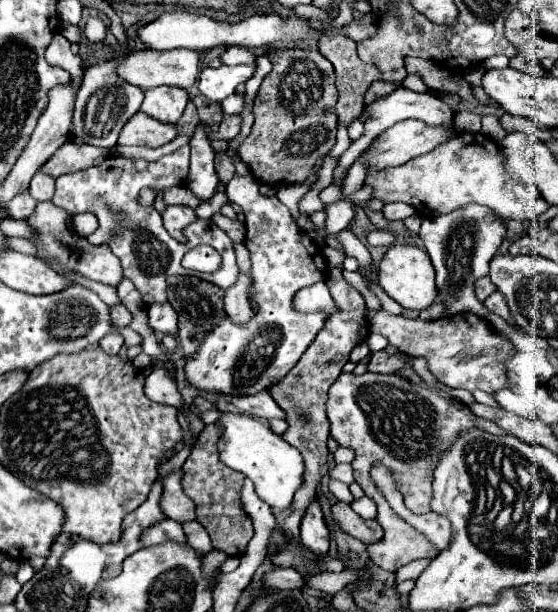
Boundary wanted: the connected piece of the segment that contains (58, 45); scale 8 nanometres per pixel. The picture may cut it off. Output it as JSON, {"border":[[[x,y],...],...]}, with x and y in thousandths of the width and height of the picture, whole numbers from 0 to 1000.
{"border":[[[99,54],[91,74],[88,74],[84,83],[81,83],[81,96],[84,96],[91,106],[109,106],[109,109],[116,109],[116,113],[127,119],[127,127],[134,132],[134,141],[145,141],[149,126],[145,93],[127,87],[127,70],[124,70],[113,57]]]}

